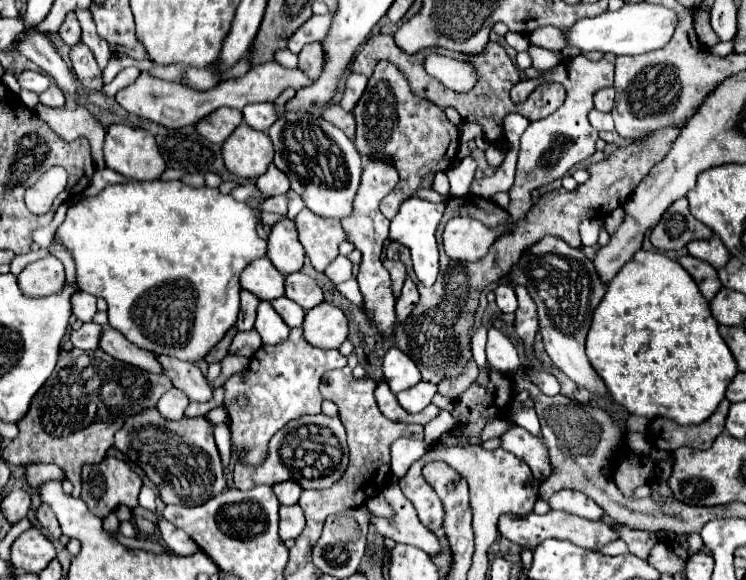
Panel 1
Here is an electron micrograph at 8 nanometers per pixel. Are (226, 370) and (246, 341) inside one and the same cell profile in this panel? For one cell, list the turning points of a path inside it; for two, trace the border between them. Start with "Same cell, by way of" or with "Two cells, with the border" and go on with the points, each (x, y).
Two cells, with the border (229, 354), (237, 353), (243, 356), (248, 356), (251, 359)

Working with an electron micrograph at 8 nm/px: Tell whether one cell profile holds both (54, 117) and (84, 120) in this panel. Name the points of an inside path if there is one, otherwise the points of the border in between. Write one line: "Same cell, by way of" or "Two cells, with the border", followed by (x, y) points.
Same cell, by way of (69, 115)

